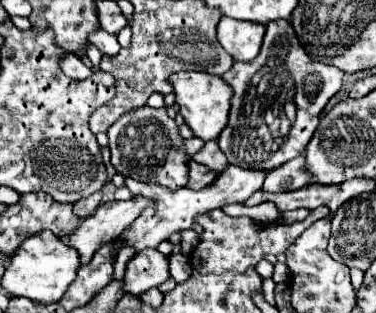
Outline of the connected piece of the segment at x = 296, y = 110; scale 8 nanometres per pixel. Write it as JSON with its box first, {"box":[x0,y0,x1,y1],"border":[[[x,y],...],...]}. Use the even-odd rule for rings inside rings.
{"box":[218,20,344,170],"border":[[[276,20],[272,24],[266,24],[260,54],[250,62],[234,62],[234,66],[222,78],[234,88],[234,98],[230,108],[230,120],[218,136],[218,146],[226,154],[228,162],[234,166],[252,170],[272,170],[304,152],[320,122],[322,108],[342,88],[344,72],[340,72],[340,68],[332,68],[328,64],[310,60],[292,28],[292,22]]]}

